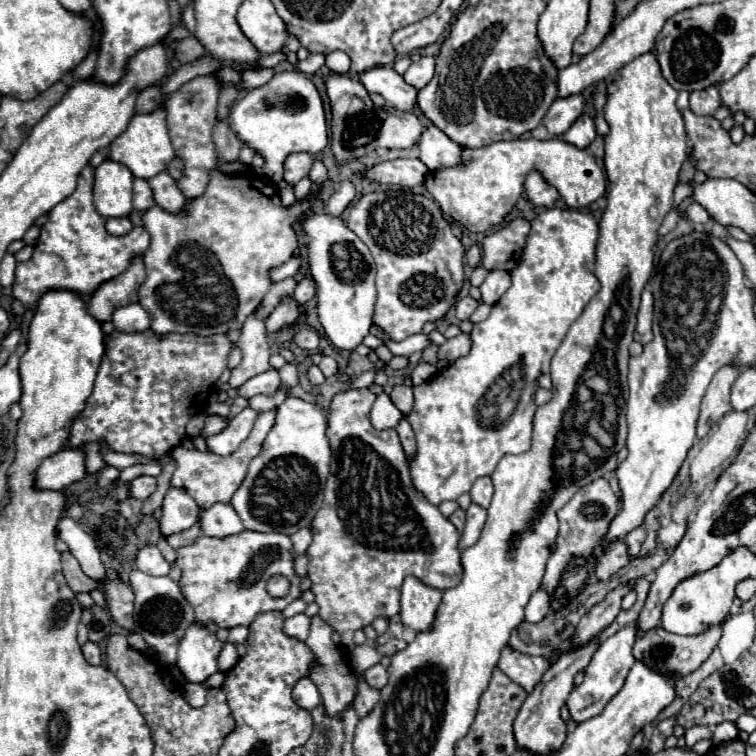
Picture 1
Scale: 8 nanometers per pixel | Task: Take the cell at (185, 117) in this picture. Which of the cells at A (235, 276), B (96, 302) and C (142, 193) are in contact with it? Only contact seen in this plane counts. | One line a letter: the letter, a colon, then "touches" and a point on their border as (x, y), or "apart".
A: touches (205, 189)
B: apart
C: apart

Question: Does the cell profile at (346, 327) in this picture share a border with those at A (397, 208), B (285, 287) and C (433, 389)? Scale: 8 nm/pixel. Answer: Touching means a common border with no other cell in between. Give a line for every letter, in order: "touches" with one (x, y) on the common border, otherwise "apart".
A: touches (373, 260)
B: apart
C: apart

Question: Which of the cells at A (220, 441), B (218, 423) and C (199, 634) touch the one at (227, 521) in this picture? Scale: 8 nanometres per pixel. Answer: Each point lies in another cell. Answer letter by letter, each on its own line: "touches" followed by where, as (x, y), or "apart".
A: apart
B: apart
C: apart

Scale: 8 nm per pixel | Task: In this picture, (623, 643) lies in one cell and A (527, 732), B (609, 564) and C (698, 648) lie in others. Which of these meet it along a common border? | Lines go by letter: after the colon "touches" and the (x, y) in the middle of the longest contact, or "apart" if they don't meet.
A: touches (592, 658)
B: apart
C: touches (632, 648)

